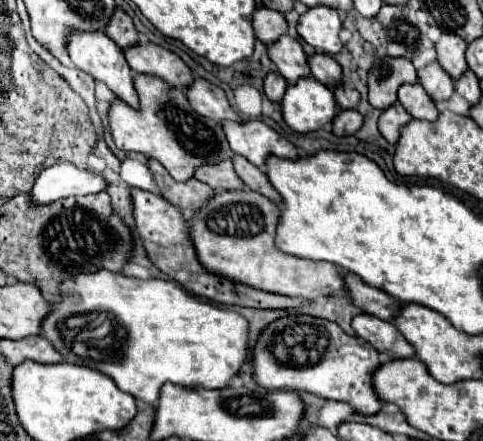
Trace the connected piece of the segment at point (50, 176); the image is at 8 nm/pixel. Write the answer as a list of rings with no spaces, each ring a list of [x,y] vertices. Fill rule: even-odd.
[[[61,162],[45,168],[31,188],[35,204],[51,204],[69,196],[97,194],[107,190],[107,180],[71,162]]]

